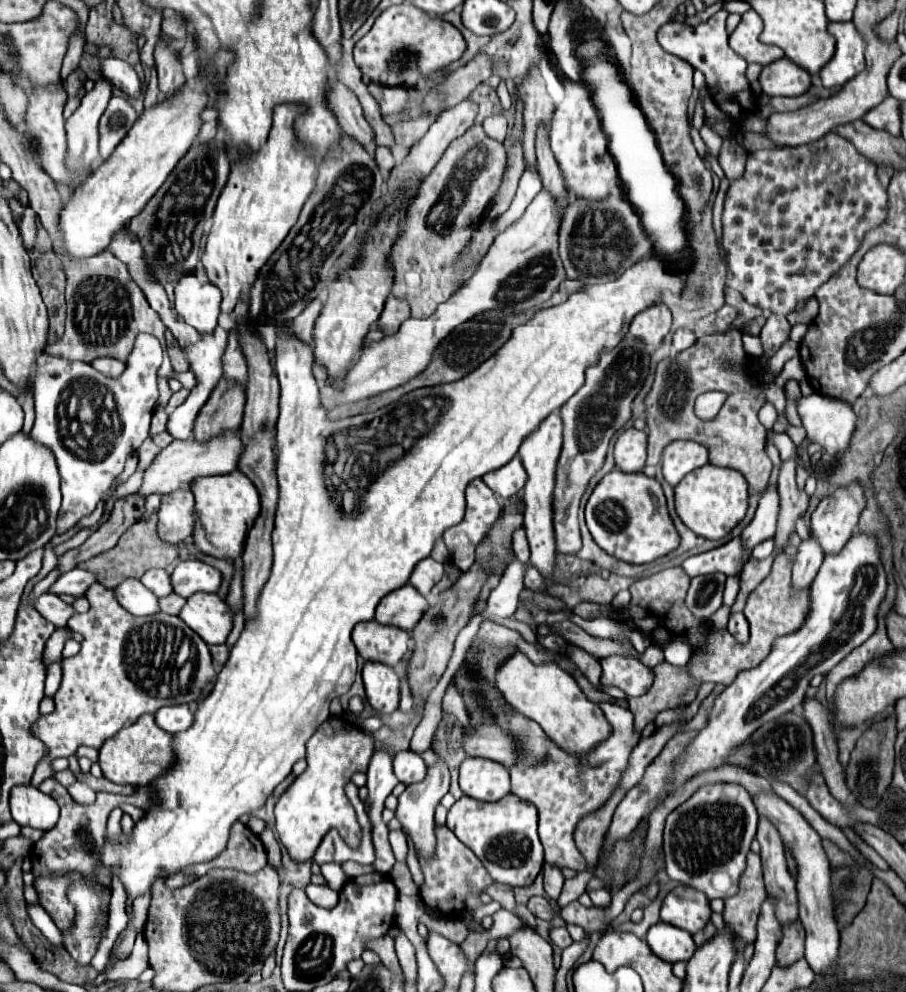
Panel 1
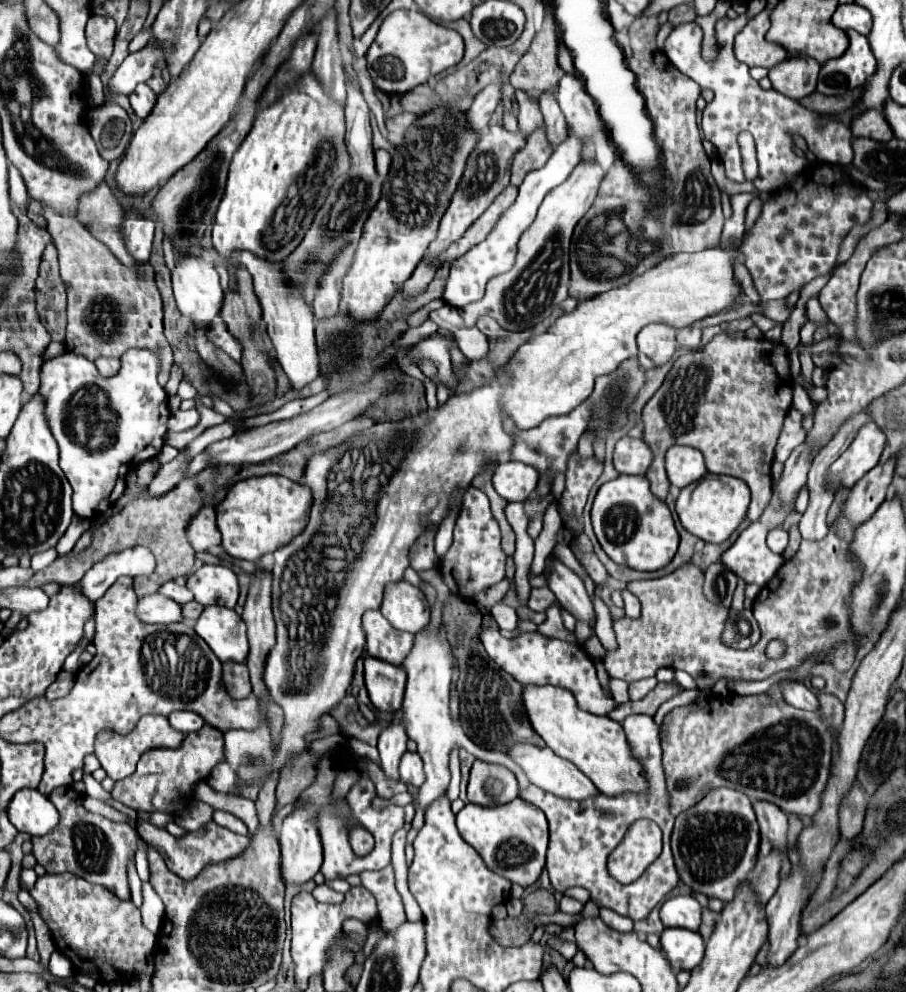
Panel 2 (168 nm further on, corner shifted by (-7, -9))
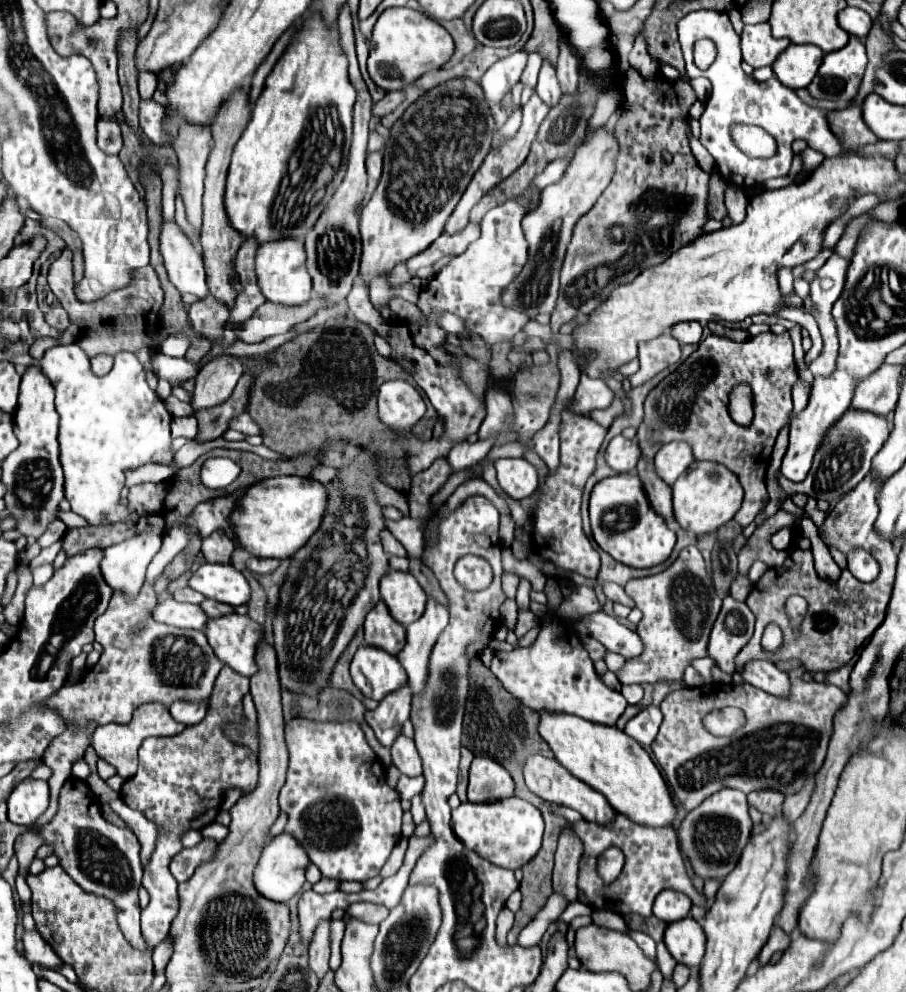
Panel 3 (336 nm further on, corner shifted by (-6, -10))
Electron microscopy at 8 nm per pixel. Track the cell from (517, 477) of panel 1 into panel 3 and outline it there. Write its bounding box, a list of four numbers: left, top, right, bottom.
[494,458,538,500]

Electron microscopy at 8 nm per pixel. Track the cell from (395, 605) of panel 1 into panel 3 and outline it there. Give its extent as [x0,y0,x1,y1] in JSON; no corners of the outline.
[380,570,426,624]

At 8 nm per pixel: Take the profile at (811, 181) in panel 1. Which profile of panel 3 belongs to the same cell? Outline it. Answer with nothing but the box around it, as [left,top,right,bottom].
[780,232,822,266]

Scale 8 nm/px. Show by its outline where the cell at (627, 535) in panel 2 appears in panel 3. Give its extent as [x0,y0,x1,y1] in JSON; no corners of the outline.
[590,474,676,568]

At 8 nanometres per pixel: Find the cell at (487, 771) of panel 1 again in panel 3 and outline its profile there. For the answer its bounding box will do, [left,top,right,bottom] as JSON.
[468,758,514,802]

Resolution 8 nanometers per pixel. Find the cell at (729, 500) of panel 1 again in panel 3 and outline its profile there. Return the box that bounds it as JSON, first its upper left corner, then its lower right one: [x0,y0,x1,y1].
[672,460,744,536]

